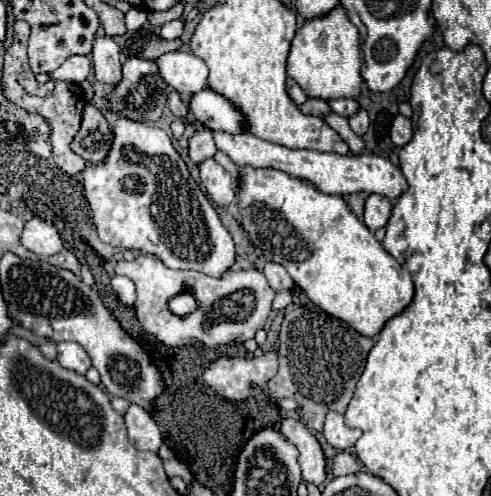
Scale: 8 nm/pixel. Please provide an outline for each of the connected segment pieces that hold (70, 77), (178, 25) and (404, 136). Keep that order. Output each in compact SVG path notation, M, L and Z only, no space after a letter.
M70 56L58 70L50 74L52 80L82 84L90 72L90 58L88 56Z
M178 18L178 20L166 22L166 24L162 26L162 30L160 30L160 36L162 36L164 40L174 40L174 38L180 38L182 32L184 32L184 22Z
M396 116L390 128L390 140L396 146L406 146L412 140L412 122L404 116Z

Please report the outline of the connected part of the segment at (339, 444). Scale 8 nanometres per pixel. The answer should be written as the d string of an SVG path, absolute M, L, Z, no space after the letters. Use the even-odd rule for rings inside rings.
M328 412L326 416L326 422L324 422L324 438L330 446L338 448L338 450L348 450L348 448L354 448L360 432L348 428L344 424L344 416L338 414L338 412Z

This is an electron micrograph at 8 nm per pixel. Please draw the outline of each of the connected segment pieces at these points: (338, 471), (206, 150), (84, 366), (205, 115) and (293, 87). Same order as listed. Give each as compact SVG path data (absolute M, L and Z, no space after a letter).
M340 452L332 460L332 474L335 477L346 476L346 474L356 474L360 472L360 462L352 452Z
M208 130L196 132L190 138L188 154L190 154L190 158L192 158L194 164L200 164L202 160L212 158L216 154L216 146L214 146L214 140L212 140L212 132L208 132Z
M60 342L58 344L58 362L64 368L74 370L78 374L86 374L86 370L90 368L90 358L88 358L86 350L76 342Z
M204 88L190 96L190 110L202 124L208 124L212 130L220 132L244 132L246 122L244 116L228 102L224 96Z
M288 78L288 80L286 80L286 92L288 92L290 100L292 100L294 104L298 104L298 106L300 106L300 104L304 104L304 102L308 100L308 96L304 94L304 90L302 90L302 88L292 80L292 78Z

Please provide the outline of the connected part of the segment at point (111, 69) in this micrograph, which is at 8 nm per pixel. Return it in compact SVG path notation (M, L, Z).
M98 36L92 48L92 64L96 80L102 84L116 86L122 80L122 64L120 64L120 48L108 36Z

